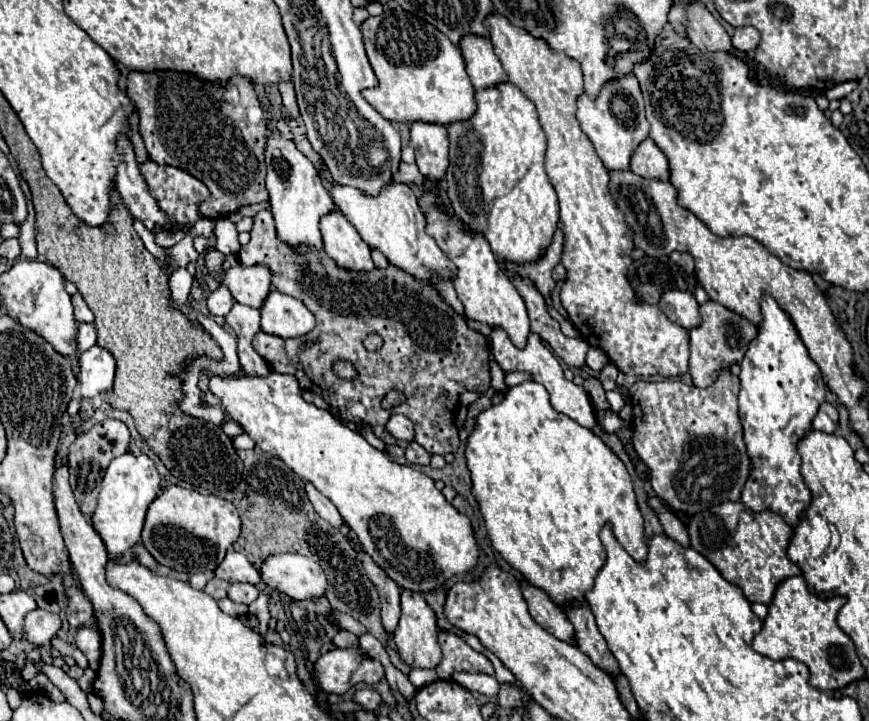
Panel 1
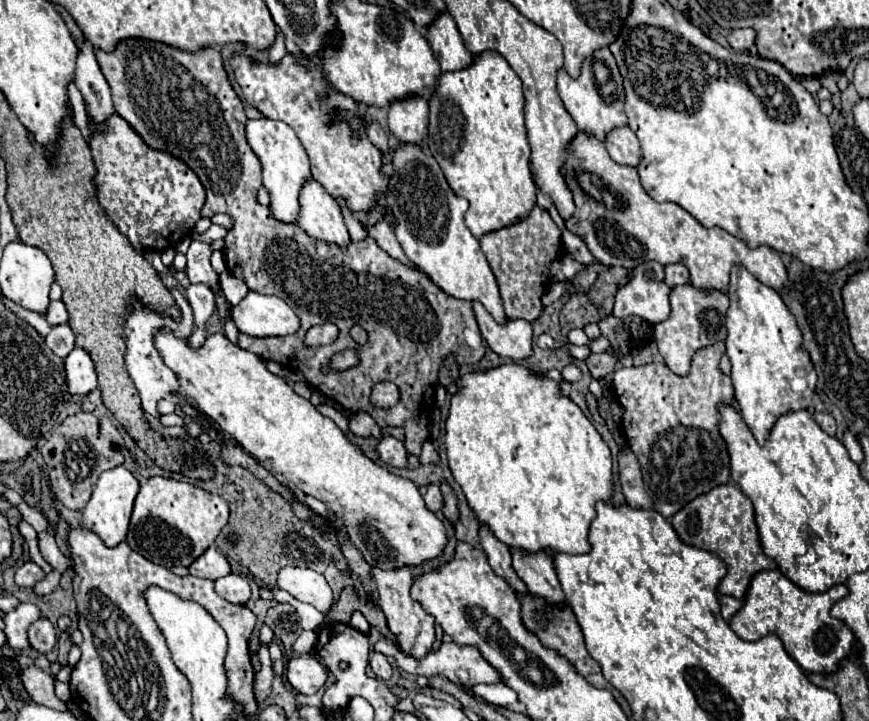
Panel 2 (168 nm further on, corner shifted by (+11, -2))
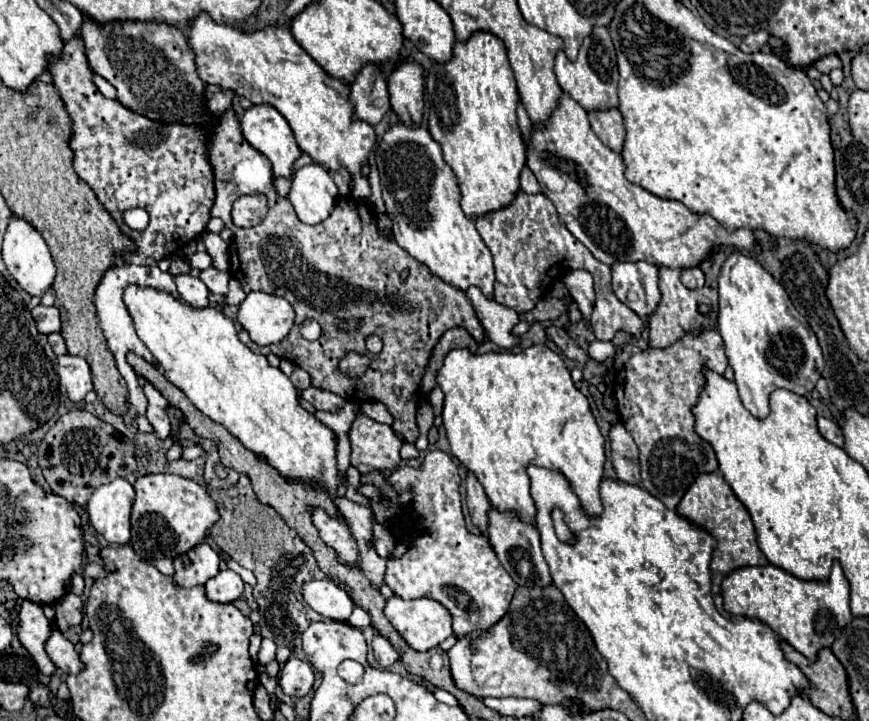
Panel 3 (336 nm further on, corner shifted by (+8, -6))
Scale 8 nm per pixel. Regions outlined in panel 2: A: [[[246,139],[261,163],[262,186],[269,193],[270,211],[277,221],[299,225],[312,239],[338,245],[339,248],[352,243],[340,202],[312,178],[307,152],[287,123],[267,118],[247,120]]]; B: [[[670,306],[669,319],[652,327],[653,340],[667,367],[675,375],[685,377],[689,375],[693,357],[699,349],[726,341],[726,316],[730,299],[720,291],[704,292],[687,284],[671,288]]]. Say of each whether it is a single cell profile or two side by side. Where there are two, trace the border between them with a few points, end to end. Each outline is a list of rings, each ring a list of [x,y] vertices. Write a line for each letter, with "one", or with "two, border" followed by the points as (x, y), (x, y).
A: two, border (312, 178), (300, 188), (298, 194), (300, 209), (296, 224)
B: one

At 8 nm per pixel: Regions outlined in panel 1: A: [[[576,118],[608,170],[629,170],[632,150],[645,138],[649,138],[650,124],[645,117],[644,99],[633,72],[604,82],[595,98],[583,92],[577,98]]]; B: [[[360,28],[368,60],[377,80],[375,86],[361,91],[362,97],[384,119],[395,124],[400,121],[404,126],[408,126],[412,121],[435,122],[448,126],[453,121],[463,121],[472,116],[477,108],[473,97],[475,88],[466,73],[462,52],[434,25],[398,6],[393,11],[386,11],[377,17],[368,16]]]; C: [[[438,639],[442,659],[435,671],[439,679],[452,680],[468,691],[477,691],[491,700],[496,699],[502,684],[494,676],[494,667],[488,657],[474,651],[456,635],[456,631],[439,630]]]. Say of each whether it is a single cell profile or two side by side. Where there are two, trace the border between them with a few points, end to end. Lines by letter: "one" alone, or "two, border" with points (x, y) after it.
A: one
B: one
C: two, border (493, 676), (483, 672), (456, 671), (450, 677), (451, 679)

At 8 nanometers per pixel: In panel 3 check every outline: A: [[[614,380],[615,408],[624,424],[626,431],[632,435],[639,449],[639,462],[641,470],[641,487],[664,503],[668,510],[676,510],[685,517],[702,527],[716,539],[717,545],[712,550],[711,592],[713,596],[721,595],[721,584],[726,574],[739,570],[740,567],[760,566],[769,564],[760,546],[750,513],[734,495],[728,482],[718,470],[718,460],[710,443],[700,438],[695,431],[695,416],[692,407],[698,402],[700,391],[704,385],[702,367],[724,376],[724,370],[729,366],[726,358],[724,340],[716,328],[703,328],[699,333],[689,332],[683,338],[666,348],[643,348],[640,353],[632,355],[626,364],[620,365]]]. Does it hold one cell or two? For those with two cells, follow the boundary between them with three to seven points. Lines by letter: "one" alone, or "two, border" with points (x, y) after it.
A: two, border (717, 470), (710, 473), (702, 473), (683, 493), (675, 509)

